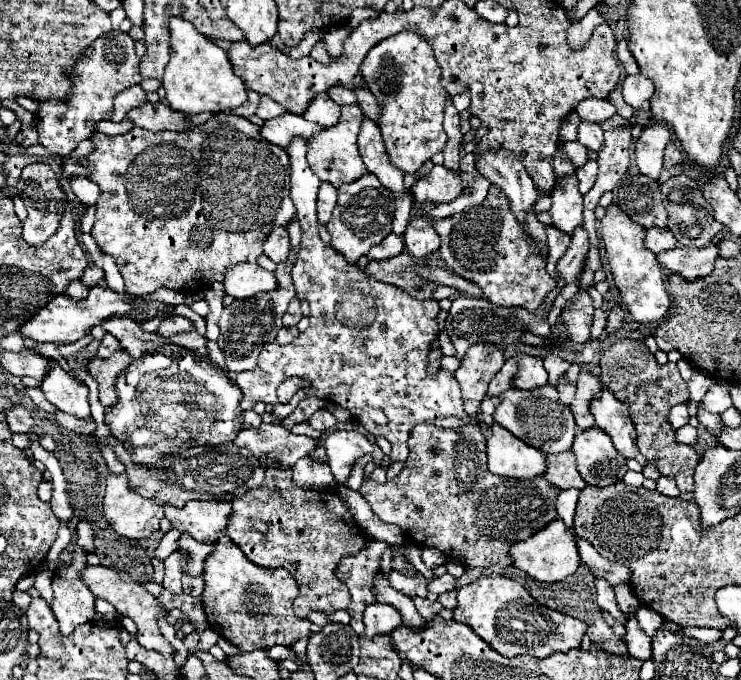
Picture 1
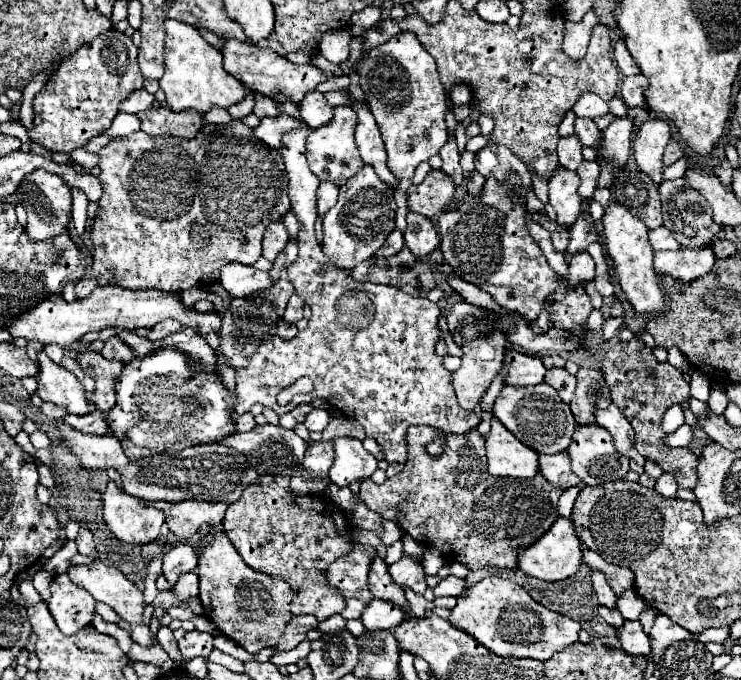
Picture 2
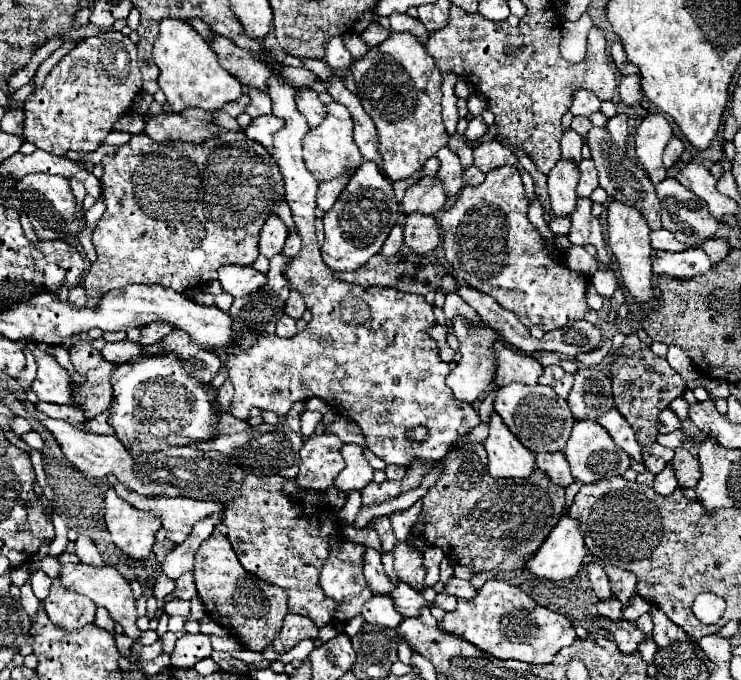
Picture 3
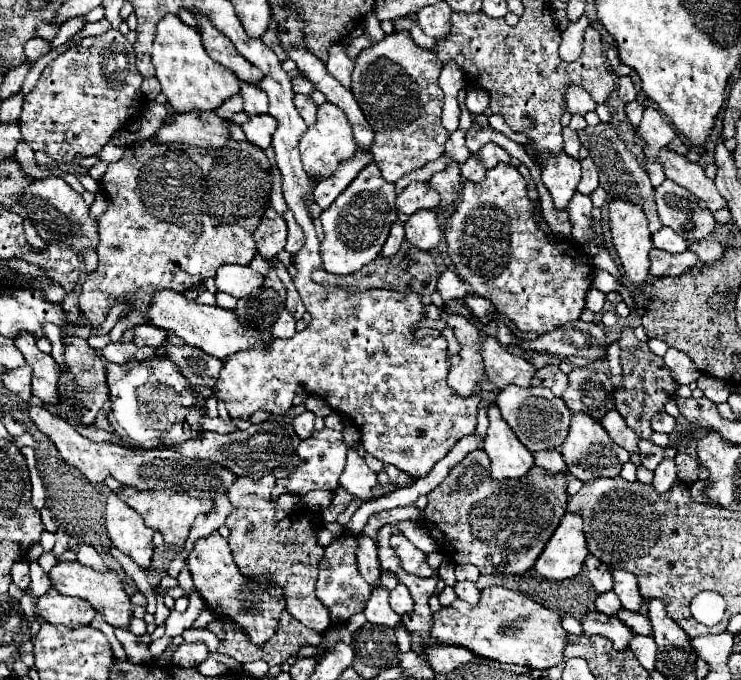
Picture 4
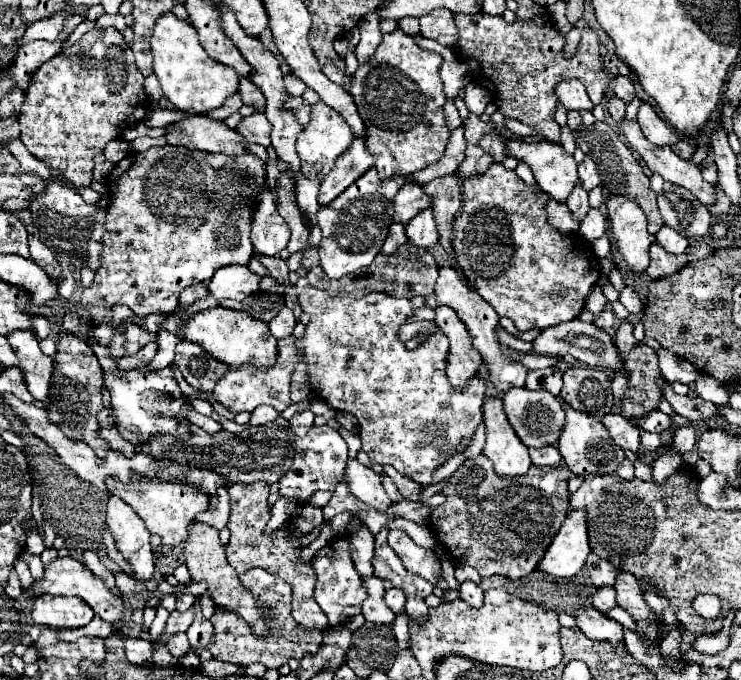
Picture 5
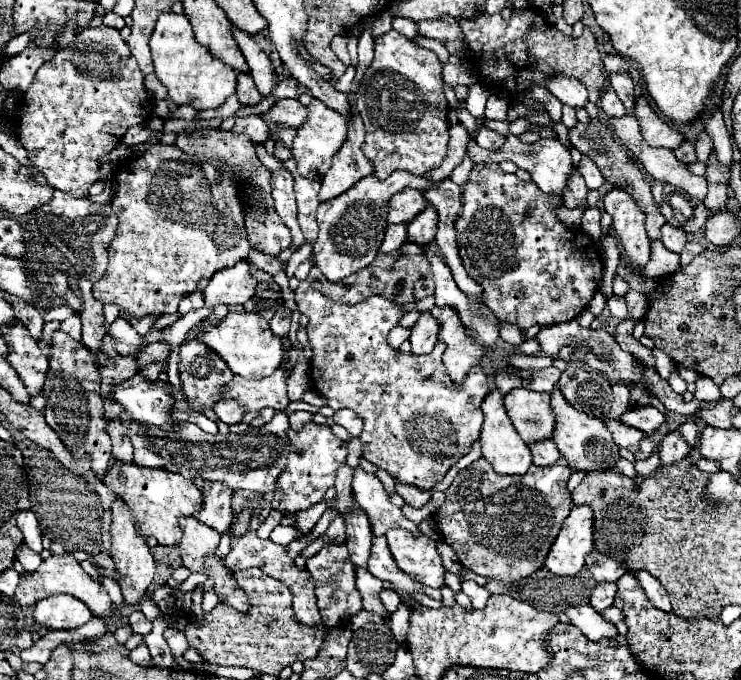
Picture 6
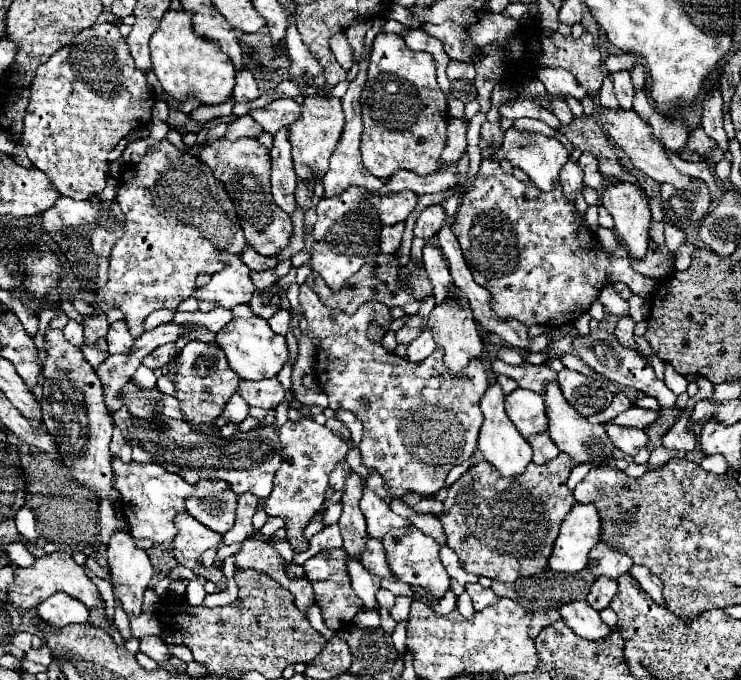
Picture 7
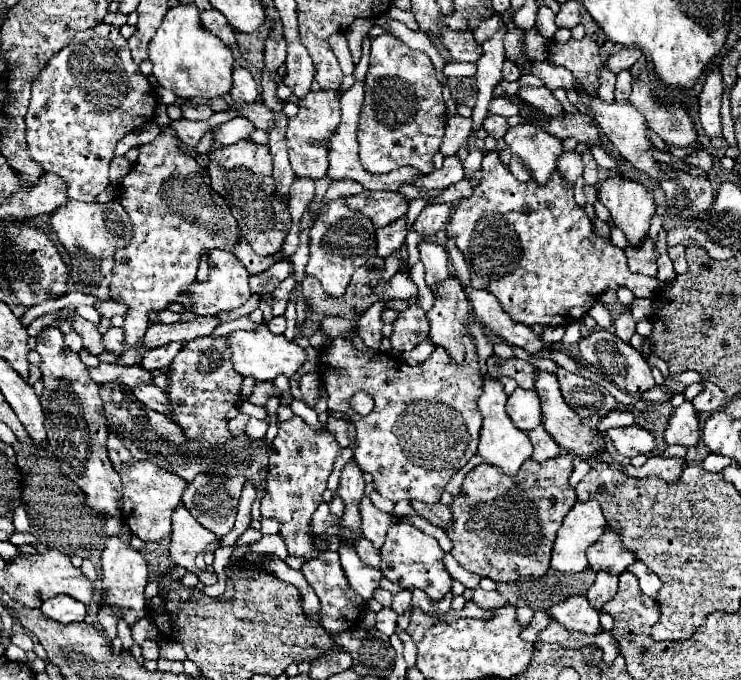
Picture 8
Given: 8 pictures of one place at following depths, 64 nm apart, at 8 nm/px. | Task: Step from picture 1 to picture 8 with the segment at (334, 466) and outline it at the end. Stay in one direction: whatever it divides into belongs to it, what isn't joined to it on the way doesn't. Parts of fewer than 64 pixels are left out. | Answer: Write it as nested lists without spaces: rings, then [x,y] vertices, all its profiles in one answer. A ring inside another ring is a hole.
[[[370,496],[362,498],[360,514],[362,514],[362,532],[364,532],[364,536],[368,540],[372,540],[376,548],[382,548],[384,538],[386,538],[386,530],[396,522],[396,516],[376,508],[372,504]]]

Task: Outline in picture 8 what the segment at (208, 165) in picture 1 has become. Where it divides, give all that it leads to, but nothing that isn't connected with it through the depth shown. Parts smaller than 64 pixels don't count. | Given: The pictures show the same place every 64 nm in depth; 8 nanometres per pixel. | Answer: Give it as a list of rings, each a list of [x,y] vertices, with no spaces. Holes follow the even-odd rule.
[[[166,128],[156,136],[156,142],[144,144],[140,148],[140,156],[134,162],[134,168],[124,176],[122,184],[118,186],[116,200],[124,206],[124,210],[130,216],[132,222],[132,240],[116,250],[116,260],[112,268],[112,300],[124,302],[128,306],[126,312],[126,348],[134,348],[142,344],[142,338],[150,326],[148,314],[152,310],[164,310],[172,302],[178,302],[184,292],[188,292],[188,284],[196,280],[198,264],[202,258],[208,258],[208,252],[212,248],[232,250],[240,242],[240,230],[238,224],[224,200],[224,196],[216,194],[216,190],[210,184],[208,170],[202,168],[192,156],[184,154],[176,144],[176,132],[172,128]]]

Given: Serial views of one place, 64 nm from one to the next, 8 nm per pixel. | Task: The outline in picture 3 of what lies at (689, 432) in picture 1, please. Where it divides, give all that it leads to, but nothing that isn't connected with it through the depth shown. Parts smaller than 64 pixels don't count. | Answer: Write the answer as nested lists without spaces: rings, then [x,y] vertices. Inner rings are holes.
[[[678,428],[674,434],[658,434],[658,444],[666,446],[666,448],[678,448],[682,446],[686,440],[686,432],[682,428]]]

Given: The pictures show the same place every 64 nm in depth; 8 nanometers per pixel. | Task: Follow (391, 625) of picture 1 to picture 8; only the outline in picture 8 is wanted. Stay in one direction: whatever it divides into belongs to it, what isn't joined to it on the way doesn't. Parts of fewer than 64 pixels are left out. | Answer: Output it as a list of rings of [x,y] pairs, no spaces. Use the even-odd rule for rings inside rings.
[[[344,542],[340,544],[340,550],[338,552],[340,552],[340,562],[342,562],[342,568],[346,572],[346,578],[348,578],[350,586],[352,586],[352,590],[358,596],[362,596],[366,602],[372,600],[372,592],[378,588],[378,582],[382,578],[382,572],[378,572],[376,568],[366,566],[358,558],[356,550],[352,546],[344,544]]]

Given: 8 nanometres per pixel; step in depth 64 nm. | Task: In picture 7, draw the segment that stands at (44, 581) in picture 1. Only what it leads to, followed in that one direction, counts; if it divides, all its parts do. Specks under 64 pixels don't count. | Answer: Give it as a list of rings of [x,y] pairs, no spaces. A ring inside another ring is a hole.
[[[22,542],[6,544],[4,548],[6,548],[6,552],[8,552],[10,560],[12,560],[14,564],[18,564],[18,566],[32,566],[32,564],[36,562],[36,556],[34,556],[34,554],[30,554],[30,552],[28,552],[28,546],[26,546],[26,544],[22,544]]]

